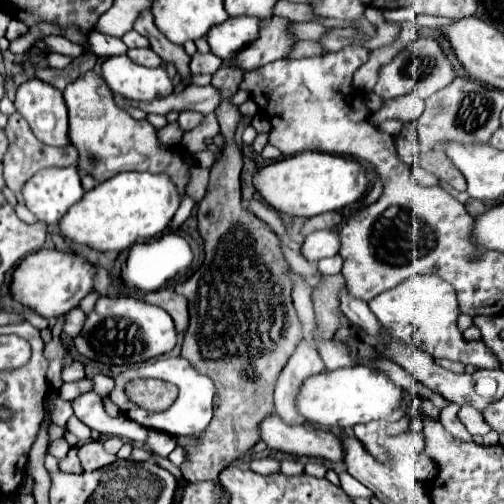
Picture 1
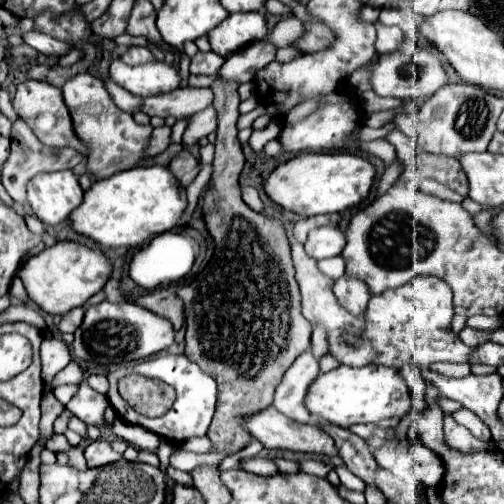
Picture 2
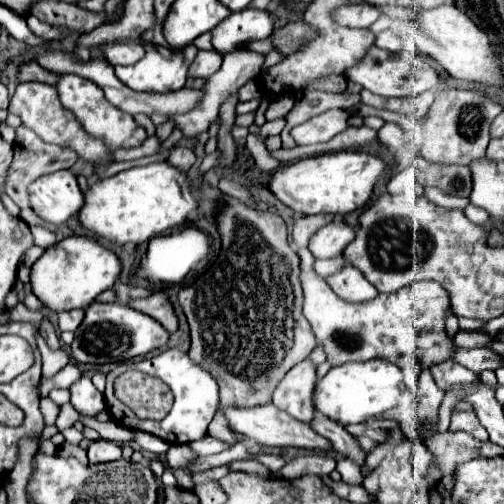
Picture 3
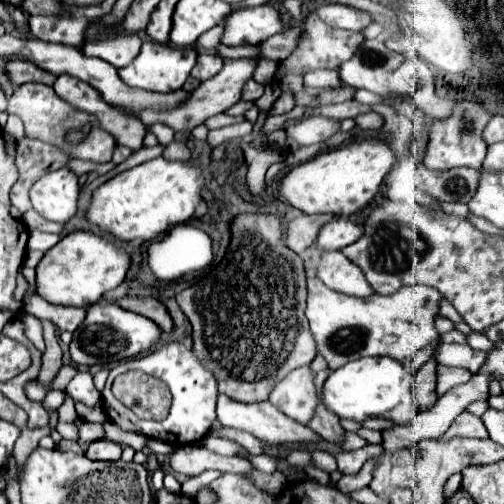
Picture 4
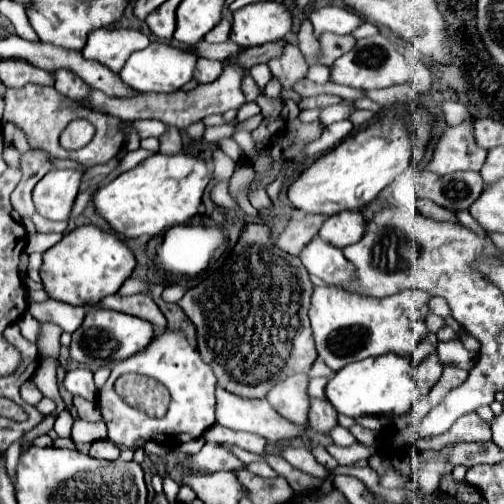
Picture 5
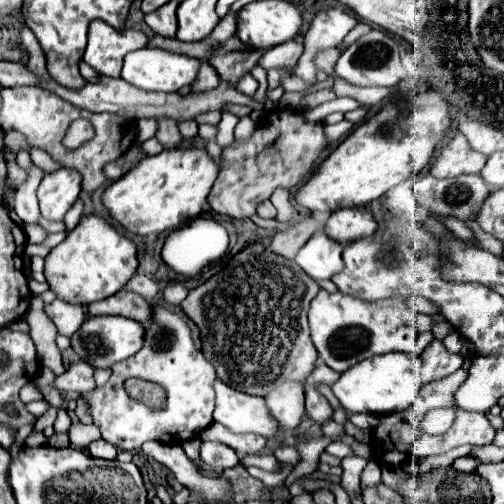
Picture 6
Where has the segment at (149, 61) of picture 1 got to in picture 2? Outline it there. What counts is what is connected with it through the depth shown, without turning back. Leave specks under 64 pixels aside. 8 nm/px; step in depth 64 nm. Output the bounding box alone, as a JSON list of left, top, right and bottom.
[120,46,154,64]

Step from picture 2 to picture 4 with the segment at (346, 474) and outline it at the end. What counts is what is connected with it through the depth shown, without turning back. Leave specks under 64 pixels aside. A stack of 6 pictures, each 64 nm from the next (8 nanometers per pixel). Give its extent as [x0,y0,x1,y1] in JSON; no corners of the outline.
[334,444,384,474]

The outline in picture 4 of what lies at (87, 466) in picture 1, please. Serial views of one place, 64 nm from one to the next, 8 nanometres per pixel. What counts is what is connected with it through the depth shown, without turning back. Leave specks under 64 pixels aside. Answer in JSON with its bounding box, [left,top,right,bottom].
[86,440,122,460]

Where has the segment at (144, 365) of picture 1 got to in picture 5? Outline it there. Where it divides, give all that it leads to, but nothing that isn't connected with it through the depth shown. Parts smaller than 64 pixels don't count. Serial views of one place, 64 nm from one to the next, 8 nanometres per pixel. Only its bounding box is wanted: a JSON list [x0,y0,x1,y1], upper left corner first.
[98,326,216,450]

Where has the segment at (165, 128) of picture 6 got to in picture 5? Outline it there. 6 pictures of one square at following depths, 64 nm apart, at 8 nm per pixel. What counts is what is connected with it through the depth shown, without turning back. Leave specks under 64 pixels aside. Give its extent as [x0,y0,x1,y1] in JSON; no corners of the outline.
[160,126,182,154]

